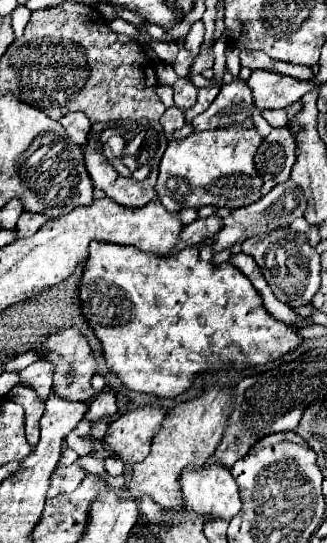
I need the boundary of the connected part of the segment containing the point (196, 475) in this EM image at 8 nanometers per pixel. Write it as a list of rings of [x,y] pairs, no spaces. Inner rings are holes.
[[[210,465],[210,467],[200,467],[198,471],[184,471],[182,479],[182,495],[188,511],[194,511],[202,521],[208,519],[222,519],[230,521],[238,509],[242,509],[242,501],[238,495],[238,485],[232,479],[230,471],[222,465]]]

